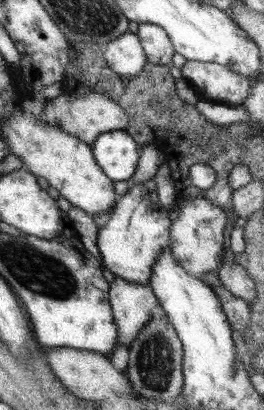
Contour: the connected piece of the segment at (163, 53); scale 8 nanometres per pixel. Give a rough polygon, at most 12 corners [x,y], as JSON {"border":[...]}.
{"border":[[139,24],[137,35],[148,61],[168,65],[175,55],[167,32]]}

